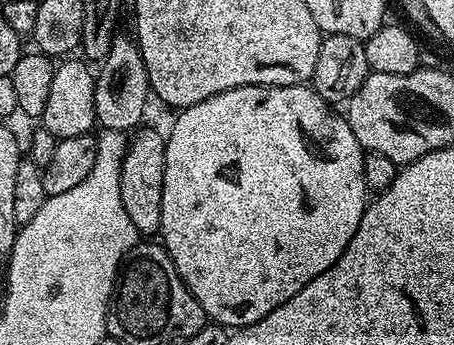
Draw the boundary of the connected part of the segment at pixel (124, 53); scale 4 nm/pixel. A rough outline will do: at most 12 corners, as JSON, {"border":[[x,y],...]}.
{"border":[[131,37],[112,39],[95,83],[97,124],[135,130],[150,100]]}

